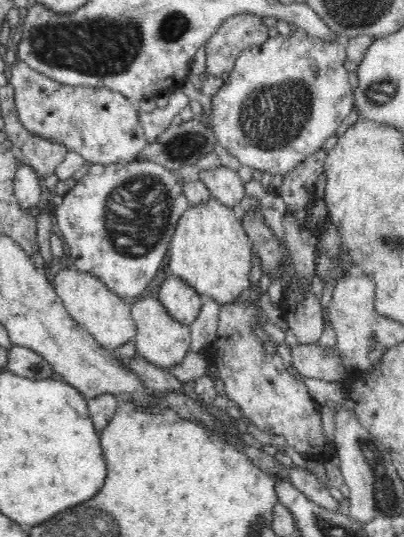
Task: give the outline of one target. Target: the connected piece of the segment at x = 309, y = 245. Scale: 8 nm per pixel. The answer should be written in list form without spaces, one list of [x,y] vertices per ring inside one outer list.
[[[288,210],[289,215],[283,215],[283,227],[285,227],[284,240],[287,241],[291,257],[294,259],[294,266],[299,275],[311,283],[316,274],[314,258],[317,254],[317,235],[307,228],[300,228],[295,218],[292,217],[293,210]]]

